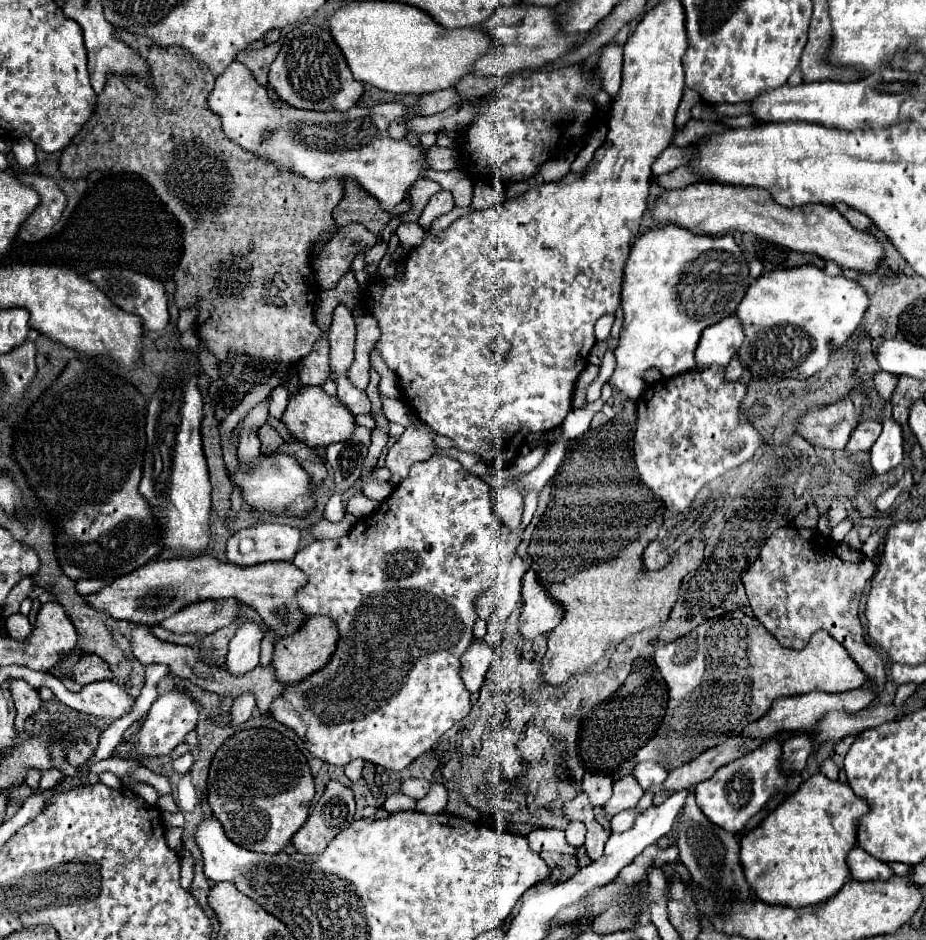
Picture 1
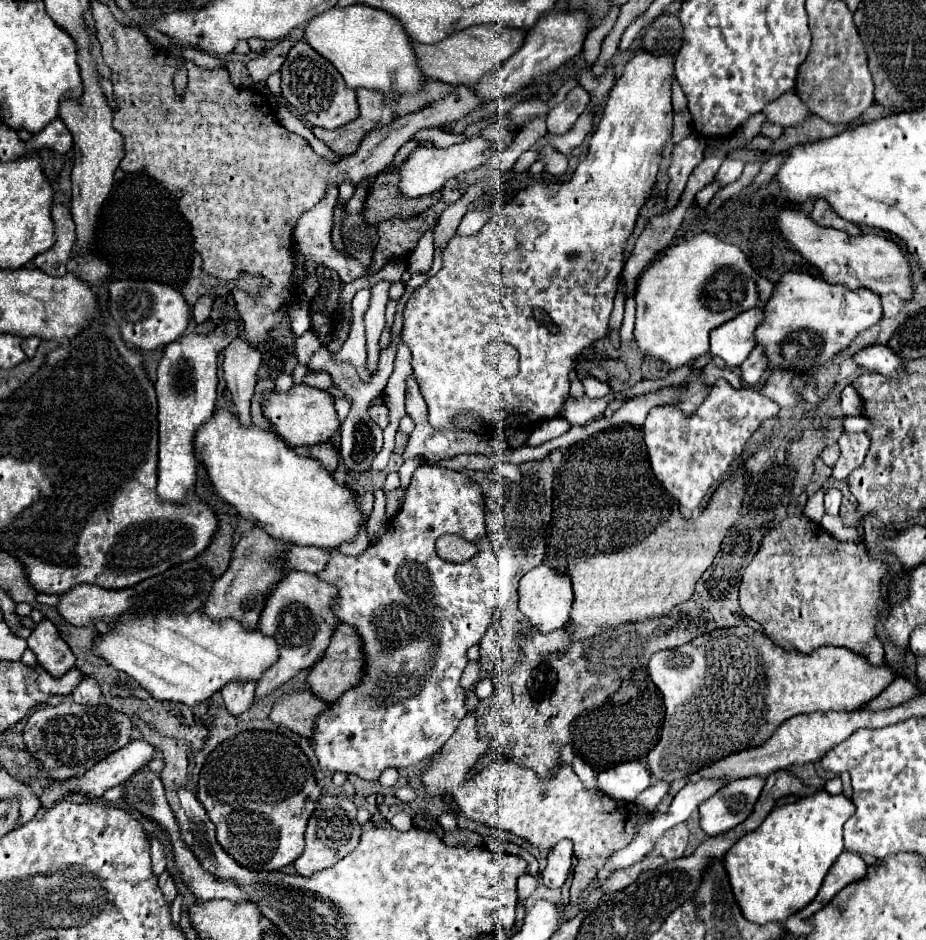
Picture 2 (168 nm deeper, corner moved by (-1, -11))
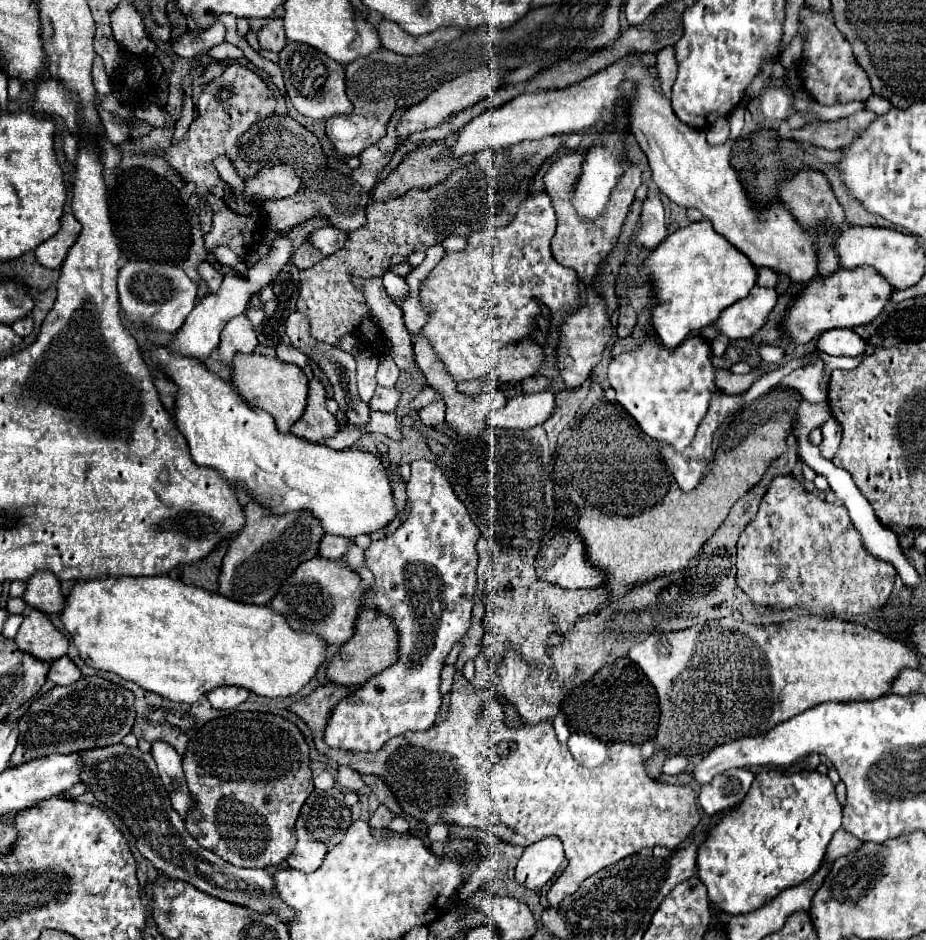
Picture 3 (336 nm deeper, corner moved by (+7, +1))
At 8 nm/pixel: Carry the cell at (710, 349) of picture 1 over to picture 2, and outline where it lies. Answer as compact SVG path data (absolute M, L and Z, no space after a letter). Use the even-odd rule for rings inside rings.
M752 308L748 312L742 312L740 316L732 318L728 324L722 324L720 328L714 328L710 332L710 352L714 356L720 356L728 368L738 368L746 356L750 354L754 330L762 320L762 310Z

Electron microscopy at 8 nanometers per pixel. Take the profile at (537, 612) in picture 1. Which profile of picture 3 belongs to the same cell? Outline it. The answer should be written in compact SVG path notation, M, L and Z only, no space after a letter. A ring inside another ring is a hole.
M560 530L554 534L548 542L544 542L536 554L536 574L542 580L548 580L552 584L560 584L566 590L578 590L578 588L594 588L600 586L606 578L606 572L596 568L586 558L586 544L578 532L572 530Z

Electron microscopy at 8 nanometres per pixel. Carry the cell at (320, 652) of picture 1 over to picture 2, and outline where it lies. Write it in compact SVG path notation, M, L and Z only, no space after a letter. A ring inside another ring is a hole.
M338 624L332 634L328 650L312 668L306 670L306 674L308 674L306 680L310 684L310 690L314 692L316 698L324 702L336 700L336 696L340 696L344 688L352 688L352 684L358 684L362 676L362 652L360 652L360 638L356 636L356 630L348 624Z

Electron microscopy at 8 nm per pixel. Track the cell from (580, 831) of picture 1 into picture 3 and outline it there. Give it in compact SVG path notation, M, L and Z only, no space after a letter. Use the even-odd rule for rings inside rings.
M542 838L540 842L524 848L522 858L516 864L516 882L530 890L540 890L560 868L564 850L560 840Z

